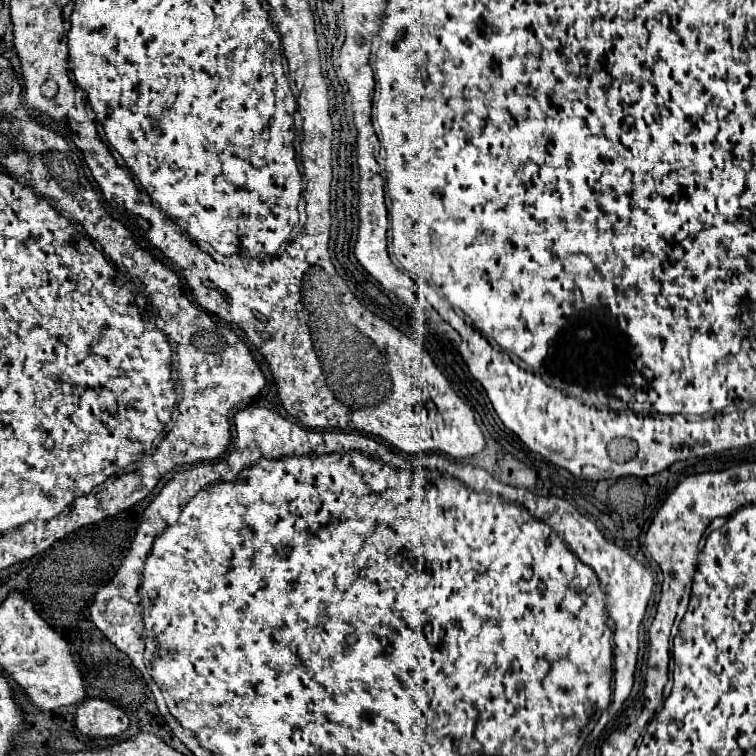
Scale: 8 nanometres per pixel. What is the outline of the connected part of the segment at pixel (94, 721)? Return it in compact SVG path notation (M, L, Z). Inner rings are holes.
M90 698L76 710L76 726L90 738L112 738L128 730L130 720L124 710L114 704L100 698Z

